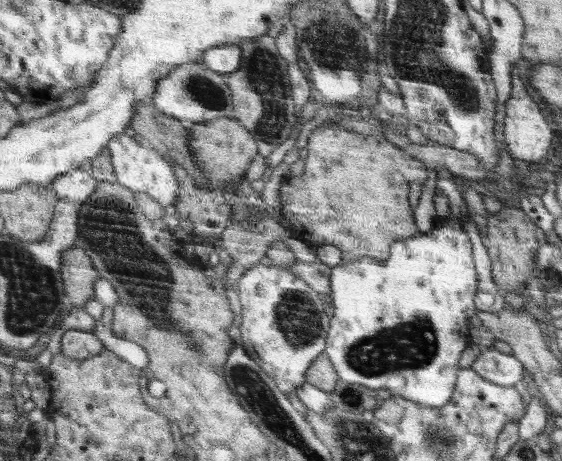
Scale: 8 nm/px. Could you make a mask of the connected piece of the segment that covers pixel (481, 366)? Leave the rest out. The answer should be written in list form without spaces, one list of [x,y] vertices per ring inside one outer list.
[[[494,347],[484,348],[470,365],[479,375],[500,386],[513,386],[523,379],[523,363],[516,356],[503,354]]]

